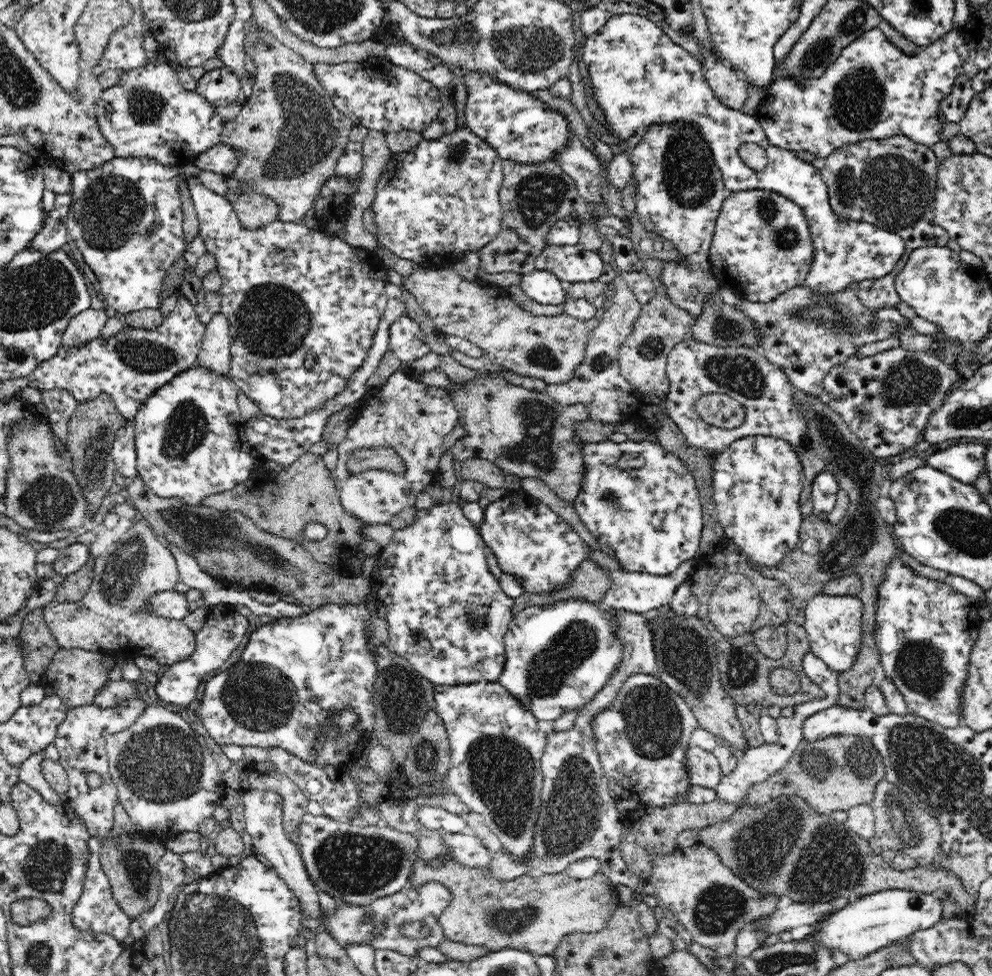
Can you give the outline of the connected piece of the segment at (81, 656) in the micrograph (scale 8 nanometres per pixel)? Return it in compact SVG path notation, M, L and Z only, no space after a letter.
M59 648L44 673L42 687L46 697L59 697L69 708L80 707L93 704L98 688L104 686L108 680L109 672L103 665L102 653L81 648L70 648L70 650Z

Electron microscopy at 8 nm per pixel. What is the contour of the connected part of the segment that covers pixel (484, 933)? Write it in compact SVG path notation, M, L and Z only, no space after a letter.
M429 829L420 830L420 832L414 833L414 837L418 839L418 850L415 854L417 861L414 861L407 886L422 886L426 882L436 881L442 883L452 893L452 898L445 911L437 920L445 938L452 942L485 946L492 952L510 947L530 951L536 956L553 956L554 950L558 948L566 935L599 931L606 926L614 914L615 908L619 906L618 904L614 906L612 903L611 889L613 885L602 872L585 880L569 877L564 871L537 877L522 875L512 880L498 880L486 868L466 867L450 860L442 832Z

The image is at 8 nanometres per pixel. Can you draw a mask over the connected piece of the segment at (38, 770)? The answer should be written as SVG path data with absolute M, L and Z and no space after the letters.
M45 750L32 755L31 758L28 758L28 761L19 766L20 781L37 790L46 802L50 804L61 802L63 796L54 791L46 779L44 779L44 775L42 775L42 762L46 760Z

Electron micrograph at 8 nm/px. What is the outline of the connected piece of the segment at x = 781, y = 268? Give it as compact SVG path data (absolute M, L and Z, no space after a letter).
M762 189L741 190L722 203L710 246L711 271L720 288L730 289L744 301L770 302L806 281L814 254L802 207L782 194Z

